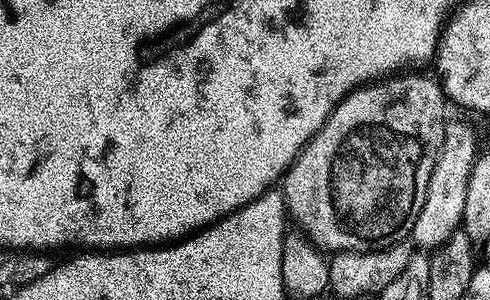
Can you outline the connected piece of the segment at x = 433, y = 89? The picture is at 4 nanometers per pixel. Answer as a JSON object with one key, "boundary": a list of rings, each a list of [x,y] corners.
{"boundary":[[[394,74],[388,82],[378,82],[373,86],[363,86],[349,92],[337,104],[324,126],[311,138],[310,143],[294,159],[294,163],[286,170],[280,184],[280,191],[286,197],[286,211],[289,219],[299,224],[301,235],[310,240],[319,250],[326,254],[336,252],[369,252],[375,248],[391,248],[393,244],[401,244],[414,231],[414,223],[424,206],[424,194],[428,190],[428,178],[432,178],[434,163],[438,157],[438,147],[442,145],[444,130],[448,123],[446,116],[447,101],[437,79],[429,80],[426,76],[406,76],[410,74]]]}

